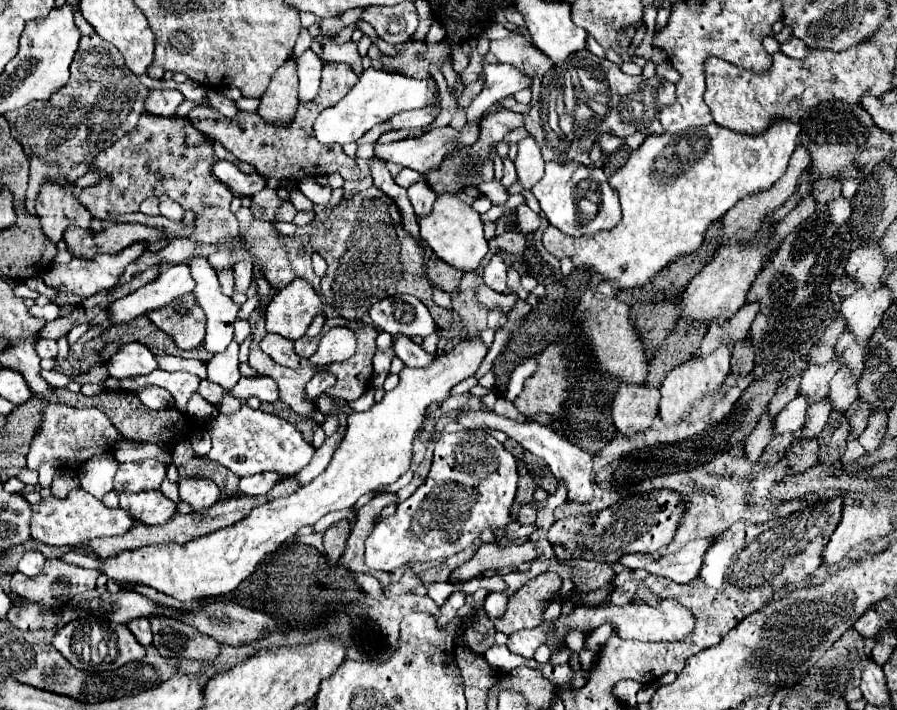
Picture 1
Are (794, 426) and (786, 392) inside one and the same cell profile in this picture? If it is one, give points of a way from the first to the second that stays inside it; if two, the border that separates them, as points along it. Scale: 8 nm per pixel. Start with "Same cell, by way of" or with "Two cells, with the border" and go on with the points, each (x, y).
Two cells, with the border (774, 419), (798, 394)

